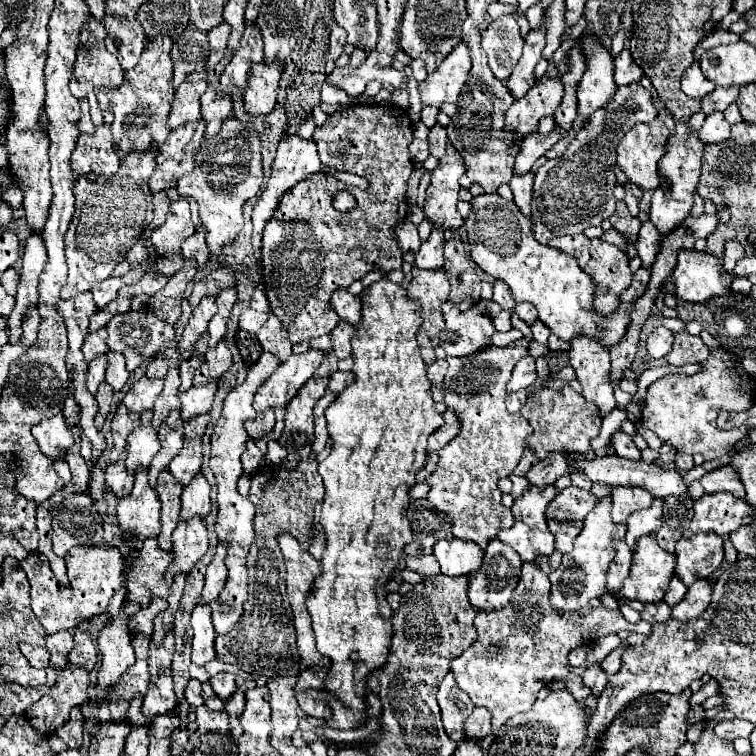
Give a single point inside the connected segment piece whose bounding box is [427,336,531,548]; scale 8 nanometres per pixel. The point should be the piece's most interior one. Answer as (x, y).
(464, 486)

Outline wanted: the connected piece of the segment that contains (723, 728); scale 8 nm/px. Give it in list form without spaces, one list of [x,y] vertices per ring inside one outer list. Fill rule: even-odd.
[[[731,718],[731,720],[723,720],[715,726],[715,734],[723,740],[733,742],[738,737],[747,738],[753,731],[753,724],[747,720],[739,720],[739,718]]]

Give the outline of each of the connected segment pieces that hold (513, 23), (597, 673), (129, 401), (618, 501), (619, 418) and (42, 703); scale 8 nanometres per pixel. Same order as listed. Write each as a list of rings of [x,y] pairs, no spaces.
[[[513,14],[493,20],[483,34],[481,46],[489,58],[489,68],[501,82],[509,78],[513,66],[519,62],[523,44],[525,42],[519,34],[519,24]]]
[[[595,664],[595,666],[585,670],[583,682],[585,682],[585,686],[589,686],[593,690],[595,696],[599,696],[605,690],[605,686],[607,686],[607,674],[601,670],[599,664]]]
[[[143,376],[141,380],[137,380],[133,384],[133,388],[125,394],[123,404],[131,410],[131,412],[143,412],[147,408],[153,408],[155,398],[161,394],[163,390],[163,380],[151,380],[147,376]]]
[[[617,486],[613,488],[613,508],[611,508],[611,518],[613,522],[625,522],[629,514],[649,508],[653,502],[653,496],[647,490],[641,488],[625,488]]]
[[[614,408],[614,410],[604,418],[599,436],[591,440],[591,448],[593,448],[593,450],[605,448],[605,444],[609,442],[609,434],[613,434],[613,432],[620,429],[622,422],[625,420],[627,420],[626,410]]]
[[[69,662],[69,666],[61,672],[57,684],[27,710],[25,718],[33,728],[51,736],[57,726],[69,720],[71,708],[81,706],[87,700],[87,688],[89,672]]]

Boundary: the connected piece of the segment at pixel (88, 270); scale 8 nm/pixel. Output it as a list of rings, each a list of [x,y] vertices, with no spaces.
[[[149,146],[149,150],[135,150],[133,154],[125,156],[125,162],[113,178],[101,176],[99,180],[91,182],[81,176],[77,180],[75,212],[65,236],[68,278],[60,293],[63,300],[91,290],[98,278],[109,278],[115,266],[143,236],[143,228],[149,226],[153,218],[149,178],[155,170],[157,154],[157,146]]]

